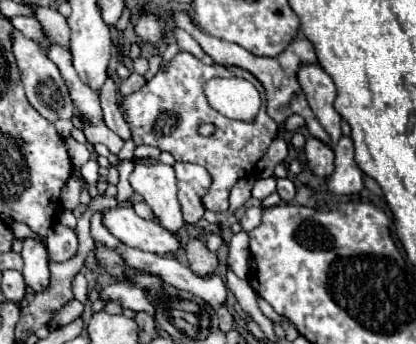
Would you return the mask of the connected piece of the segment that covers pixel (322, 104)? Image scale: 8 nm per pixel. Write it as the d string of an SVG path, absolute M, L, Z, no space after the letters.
M305 63L297 71L297 81L307 97L309 107L329 133L333 145L341 137L341 117L333 109L333 99L335 99L335 85L331 77L317 65L317 63Z

